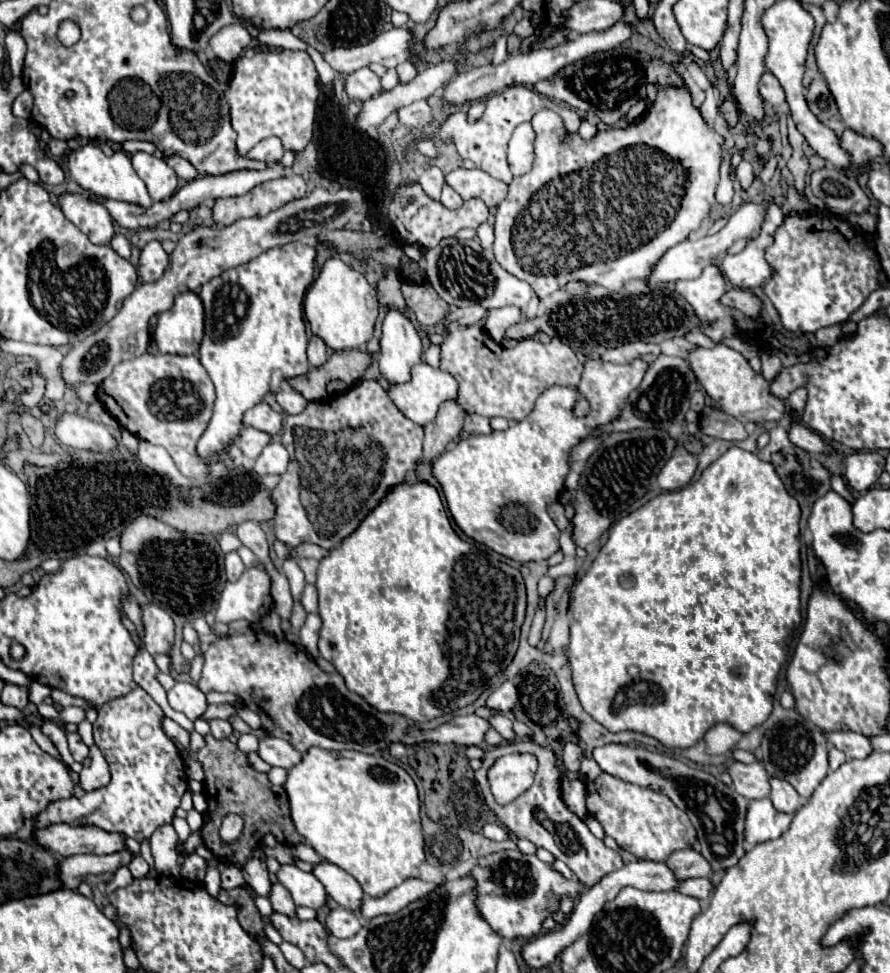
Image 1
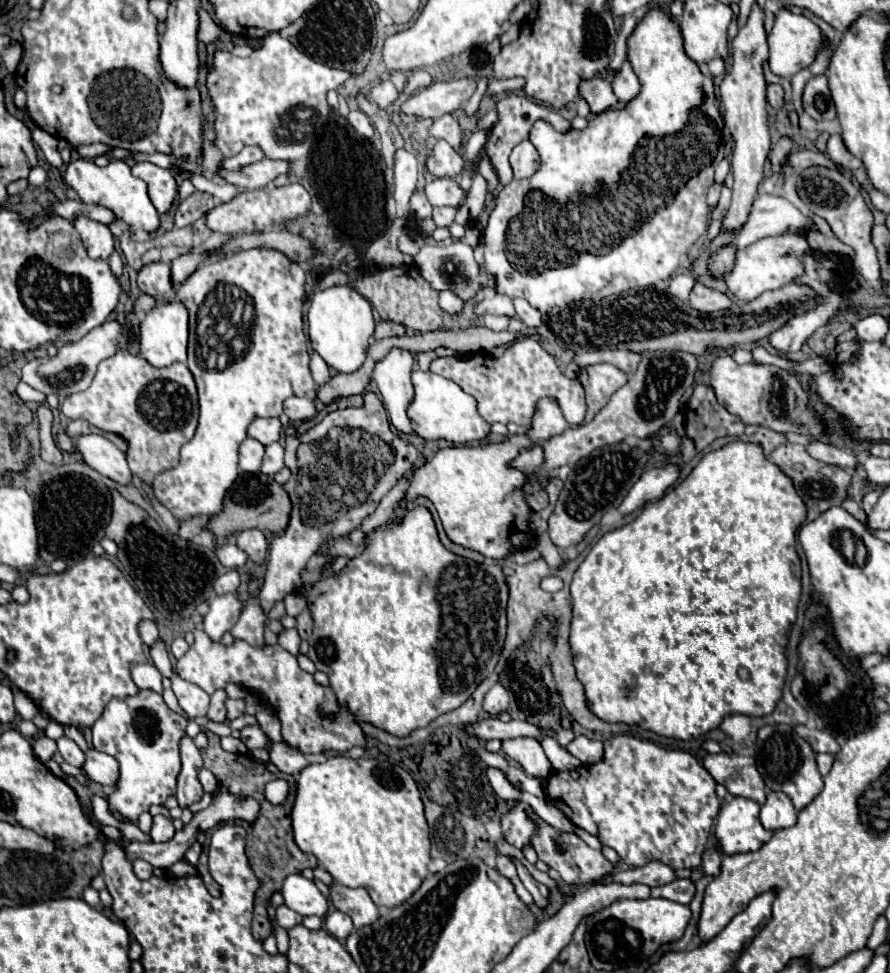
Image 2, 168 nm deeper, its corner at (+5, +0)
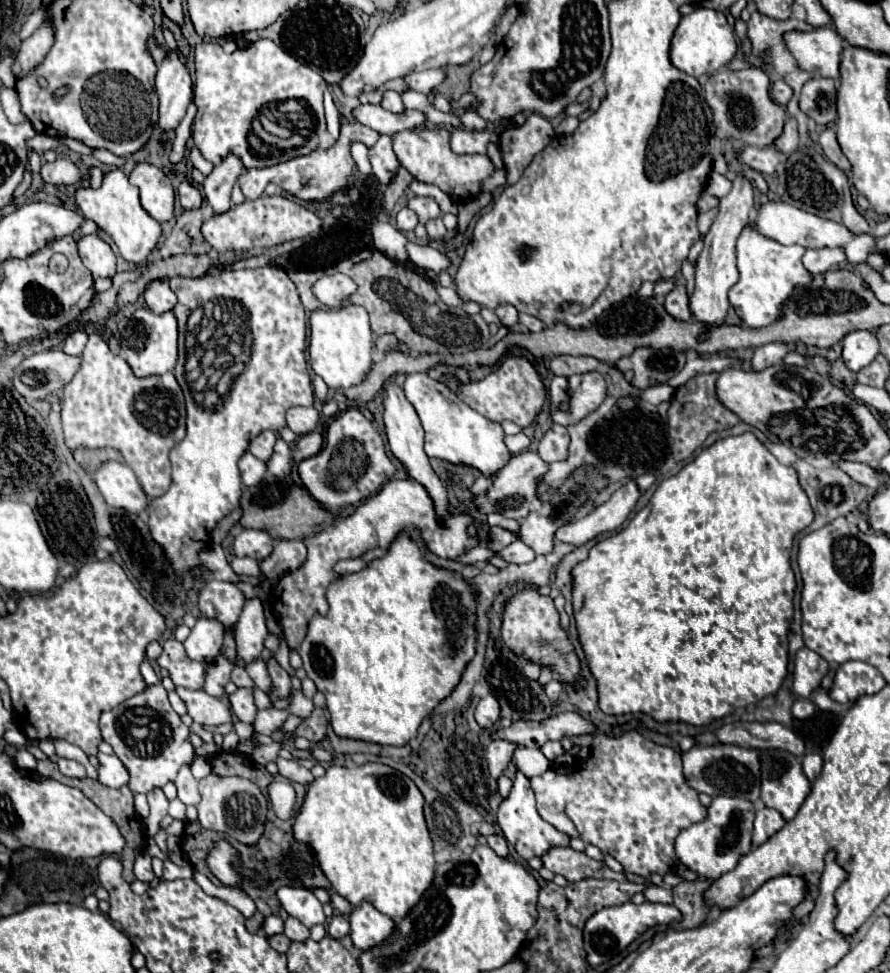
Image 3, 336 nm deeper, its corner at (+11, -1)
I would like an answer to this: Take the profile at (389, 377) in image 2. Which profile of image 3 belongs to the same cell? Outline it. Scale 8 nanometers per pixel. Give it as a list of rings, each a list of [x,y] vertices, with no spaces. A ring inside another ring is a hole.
[[[390,379],[386,385],[384,385],[384,391],[386,391],[386,399],[384,399],[384,423],[386,423],[386,435],[388,435],[388,445],[390,445],[390,451],[392,455],[404,465],[406,473],[410,479],[414,479],[416,483],[424,485],[424,489],[428,491],[432,503],[434,503],[434,509],[436,509],[436,519],[440,523],[444,523],[448,517],[450,517],[450,497],[448,497],[448,491],[444,487],[444,483],[440,481],[440,477],[434,473],[432,465],[430,465],[430,459],[428,455],[424,453],[424,429],[420,425],[420,419],[412,407],[412,403],[404,397],[404,391],[402,387],[398,387],[394,383],[394,379]]]

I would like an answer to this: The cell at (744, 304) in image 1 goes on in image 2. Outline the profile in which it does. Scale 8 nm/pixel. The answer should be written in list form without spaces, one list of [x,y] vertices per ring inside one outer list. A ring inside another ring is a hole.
[[[704,284],[694,286],[694,290],[690,294],[690,304],[692,304],[692,308],[696,308],[700,312],[718,312],[718,310],[732,308],[732,300],[724,292],[718,292]]]

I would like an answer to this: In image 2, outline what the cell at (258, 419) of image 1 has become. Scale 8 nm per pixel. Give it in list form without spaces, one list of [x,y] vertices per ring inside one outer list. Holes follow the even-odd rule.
[[[254,418],[254,422],[248,428],[248,436],[256,438],[264,446],[278,442],[282,432],[282,424],[278,418]]]

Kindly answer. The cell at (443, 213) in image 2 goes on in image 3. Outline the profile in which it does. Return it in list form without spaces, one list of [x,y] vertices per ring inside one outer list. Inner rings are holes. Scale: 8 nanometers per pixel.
[[[440,217],[428,221],[426,223],[426,231],[428,231],[428,237],[434,239],[434,241],[440,241],[440,239],[444,239],[448,235],[448,231],[446,231],[446,227],[444,227],[444,223],[442,223]]]

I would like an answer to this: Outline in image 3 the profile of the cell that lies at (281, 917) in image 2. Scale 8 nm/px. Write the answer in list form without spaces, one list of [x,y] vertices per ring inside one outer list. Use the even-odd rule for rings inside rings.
[[[290,917],[286,923],[284,923],[284,935],[290,939],[290,941],[306,941],[310,937],[310,929],[304,927],[300,921],[296,921],[294,917]]]

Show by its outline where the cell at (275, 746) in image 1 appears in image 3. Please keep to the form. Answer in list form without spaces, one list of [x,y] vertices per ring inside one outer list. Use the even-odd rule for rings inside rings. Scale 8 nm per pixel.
[[[278,757],[276,763],[278,763],[278,769],[280,769],[280,775],[286,777],[286,779],[290,779],[290,781],[294,781],[294,783],[308,785],[308,783],[314,781],[312,773],[310,773],[306,767],[300,767],[300,765],[294,763],[294,761],[286,761],[286,759]]]

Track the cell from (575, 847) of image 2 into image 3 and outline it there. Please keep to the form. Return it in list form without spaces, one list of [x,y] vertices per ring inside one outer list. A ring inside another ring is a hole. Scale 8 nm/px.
[[[554,847],[548,853],[544,853],[542,859],[544,859],[546,869],[550,869],[554,875],[566,877],[570,883],[582,881],[582,879],[588,879],[588,877],[628,881],[624,873],[616,873],[608,865],[604,865],[602,861],[594,861],[586,853],[574,851],[570,847],[564,847],[564,849]]]

